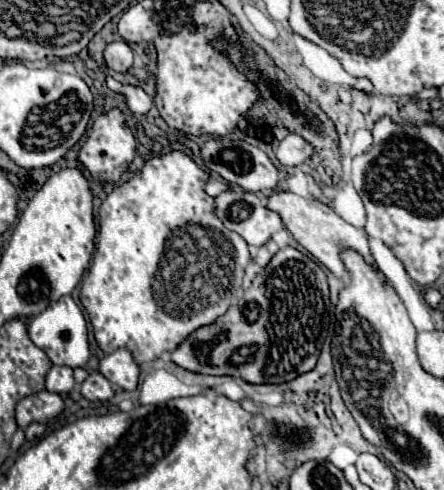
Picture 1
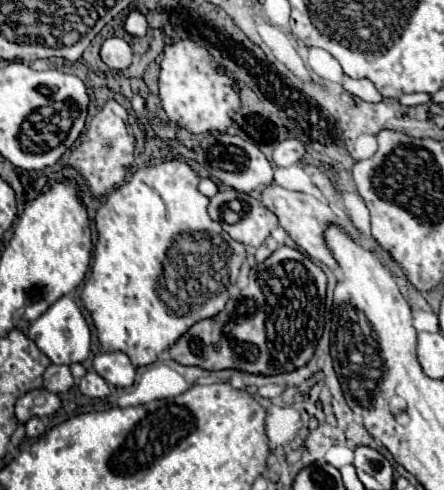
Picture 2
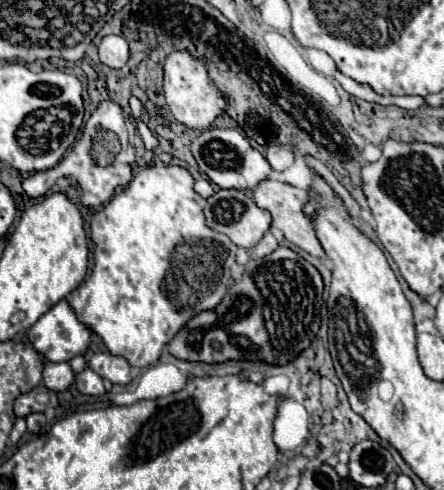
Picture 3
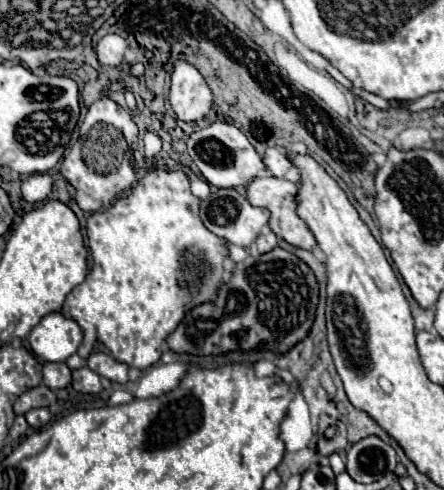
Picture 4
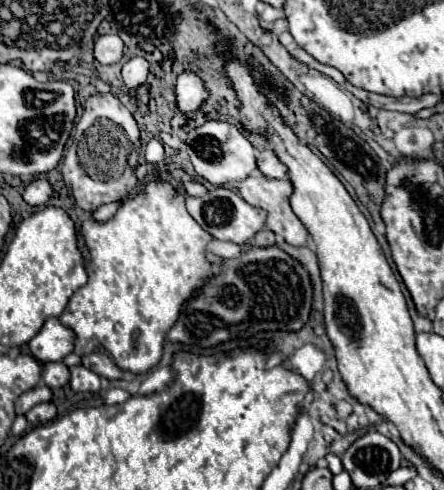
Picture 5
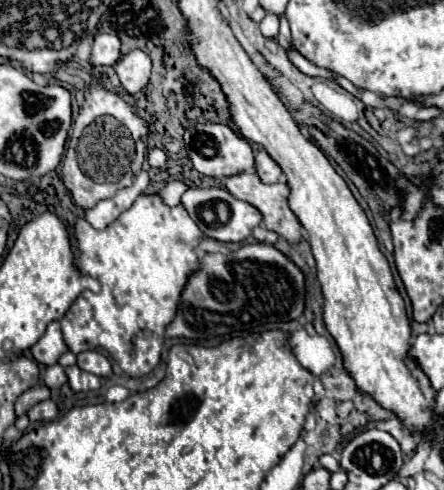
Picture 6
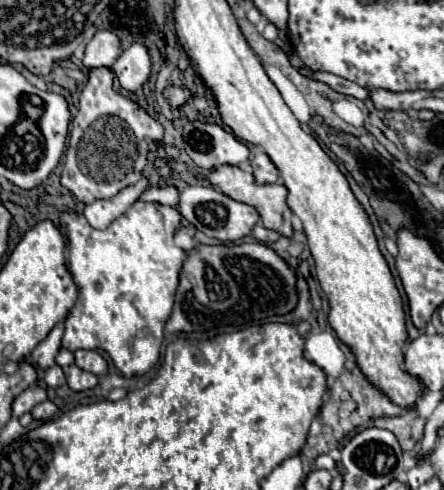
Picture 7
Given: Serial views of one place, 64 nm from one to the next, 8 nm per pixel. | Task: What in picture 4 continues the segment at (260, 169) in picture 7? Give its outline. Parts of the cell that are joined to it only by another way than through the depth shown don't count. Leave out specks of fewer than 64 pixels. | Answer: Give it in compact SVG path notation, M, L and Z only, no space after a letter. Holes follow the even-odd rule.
M268 148L268 150L264 152L262 160L264 160L266 168L270 170L270 174L276 176L276 178L282 178L282 176L288 172L288 168L292 166L282 148Z

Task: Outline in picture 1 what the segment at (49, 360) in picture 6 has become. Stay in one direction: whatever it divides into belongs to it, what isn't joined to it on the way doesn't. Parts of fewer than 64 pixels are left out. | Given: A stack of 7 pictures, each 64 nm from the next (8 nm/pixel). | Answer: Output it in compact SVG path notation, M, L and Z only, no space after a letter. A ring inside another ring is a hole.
M62 296L60 300L52 302L44 312L34 316L28 324L28 334L32 342L42 348L52 364L56 366L70 366L78 368L84 366L90 358L90 348L88 348L88 326L82 310L76 306L72 296Z

